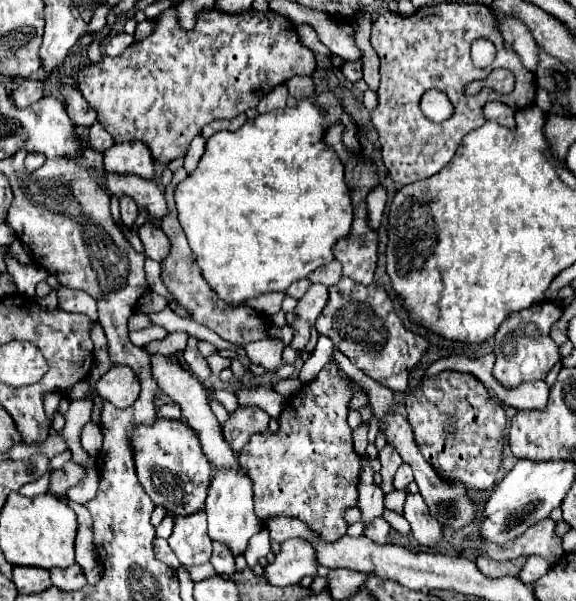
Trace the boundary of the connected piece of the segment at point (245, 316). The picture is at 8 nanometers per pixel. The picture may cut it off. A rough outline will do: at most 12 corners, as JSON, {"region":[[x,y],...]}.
{"region":[[172,240],[162,282],[194,322],[232,344],[278,340],[250,306],[232,308]]}

